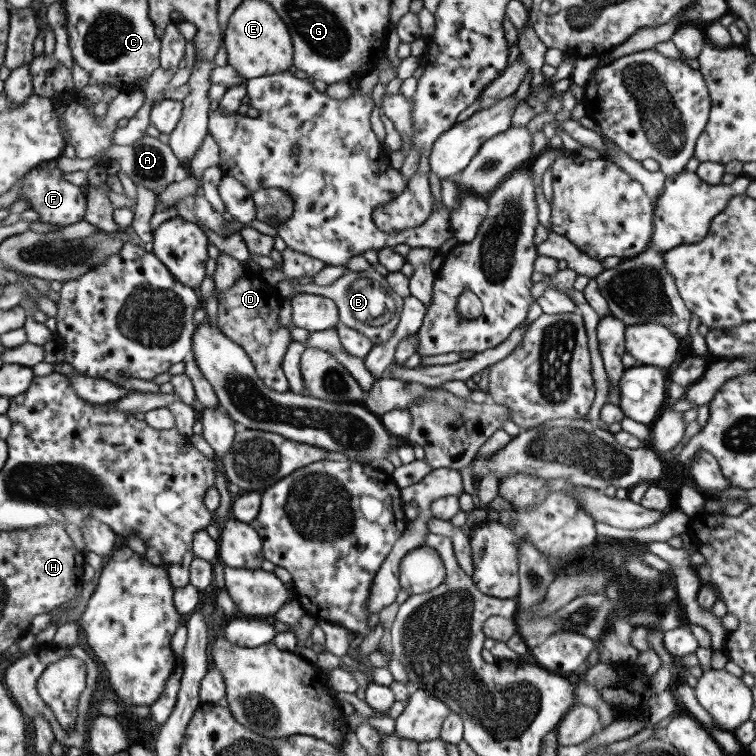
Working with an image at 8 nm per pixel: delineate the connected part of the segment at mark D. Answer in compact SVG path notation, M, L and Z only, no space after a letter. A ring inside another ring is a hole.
M247 272L239 279L235 279L233 285L220 294L216 300L217 328L245 351L263 386L278 394L287 393L290 388L283 374L281 362L292 338L289 335L289 326L286 328L279 324L279 308L283 298L277 289L267 284L259 274Z

